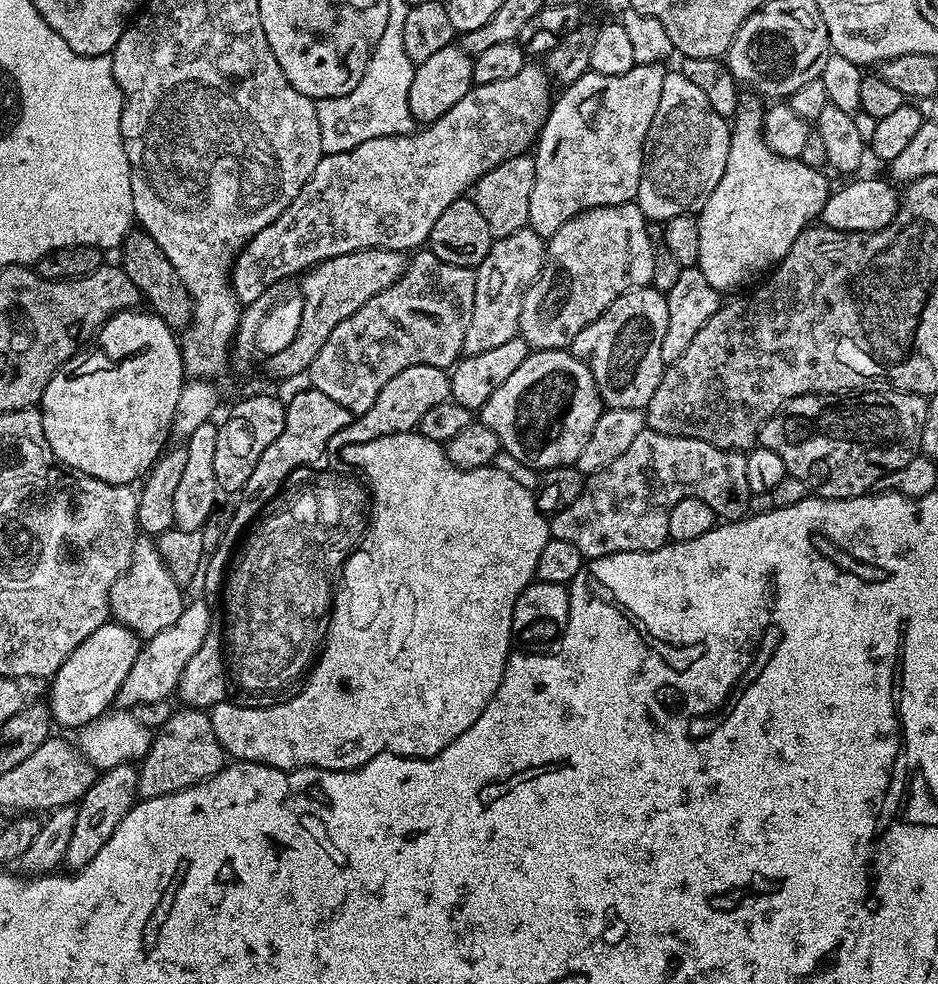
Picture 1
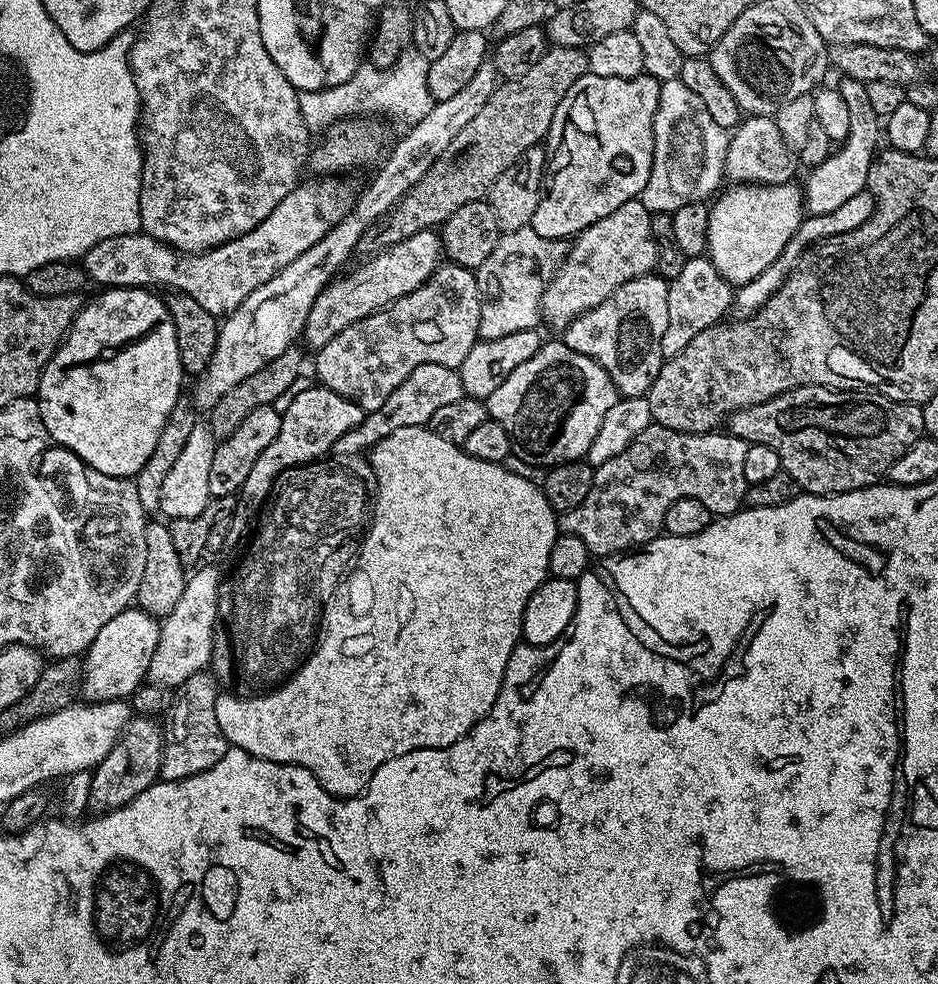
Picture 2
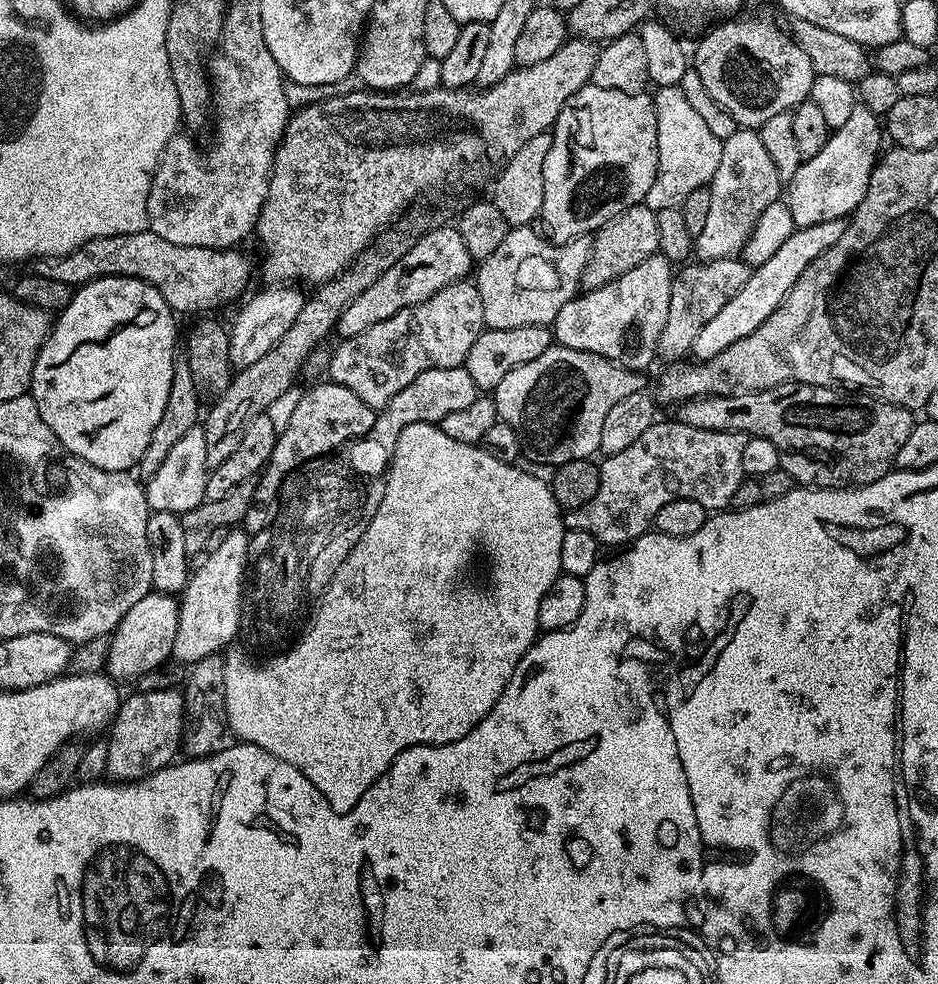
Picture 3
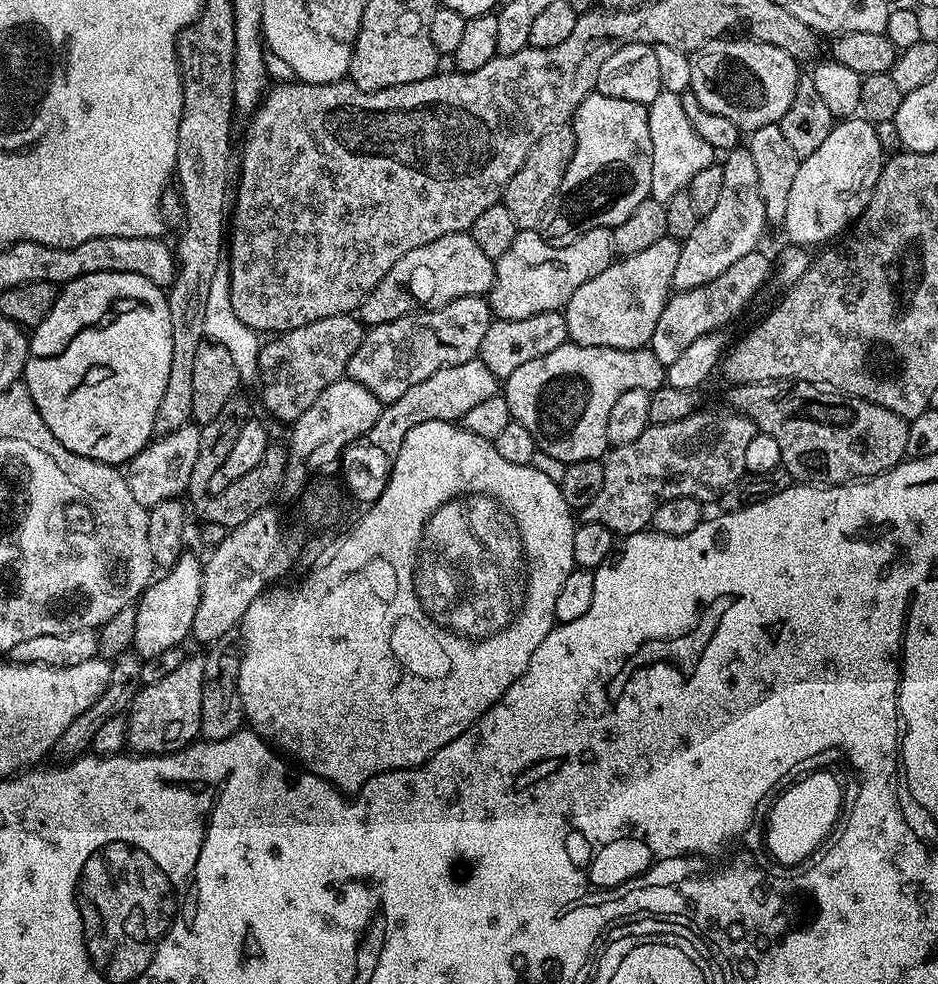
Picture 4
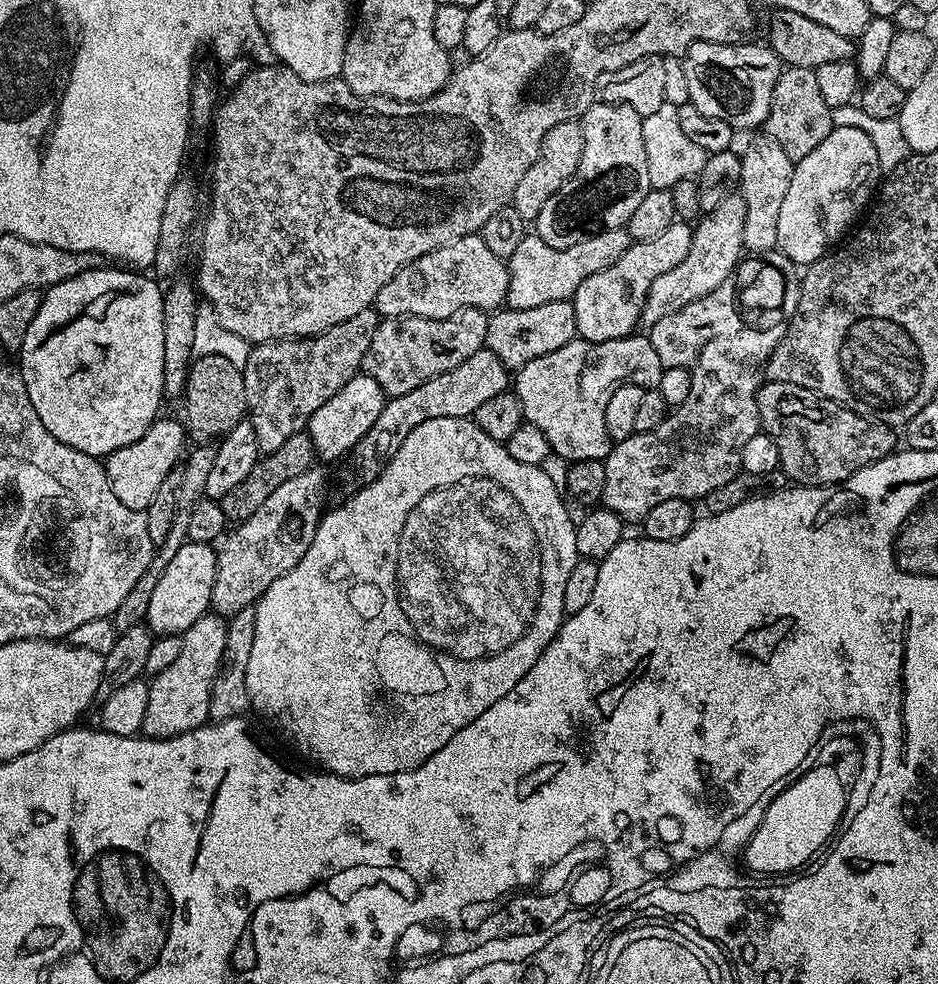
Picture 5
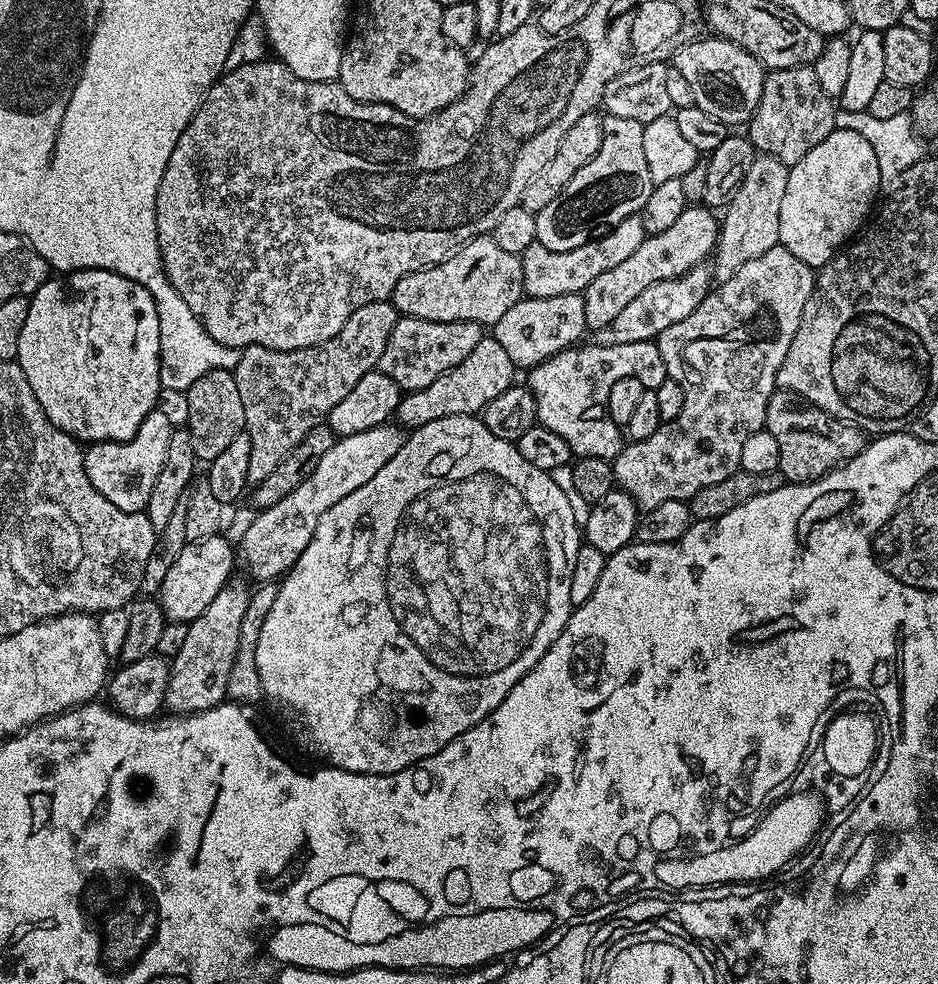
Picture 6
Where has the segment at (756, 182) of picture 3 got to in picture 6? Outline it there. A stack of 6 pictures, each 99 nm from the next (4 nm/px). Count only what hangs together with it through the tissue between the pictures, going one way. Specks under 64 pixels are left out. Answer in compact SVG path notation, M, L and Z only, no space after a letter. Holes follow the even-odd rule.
M707 265L691 268L686 274L666 282L656 282L638 294L606 326L595 331L595 343L602 345L626 345L631 342L653 341L662 330L676 322L684 321L687 315L698 308L712 288L712 272Z

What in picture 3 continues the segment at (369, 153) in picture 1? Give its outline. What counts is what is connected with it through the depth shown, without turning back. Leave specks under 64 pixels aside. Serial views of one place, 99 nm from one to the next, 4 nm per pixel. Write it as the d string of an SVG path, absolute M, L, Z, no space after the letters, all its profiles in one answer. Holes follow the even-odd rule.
M145 230L94 238L65 256L35 261L34 272L37 276L49 276L73 286L107 276L133 276L135 280L154 286L172 307L173 313L204 314L207 308L216 308L223 300L242 295L252 272L254 276L254 264L248 261L246 253L240 251L239 247L178 246L174 242L166 242L166 238L158 238L158 234L151 230Z

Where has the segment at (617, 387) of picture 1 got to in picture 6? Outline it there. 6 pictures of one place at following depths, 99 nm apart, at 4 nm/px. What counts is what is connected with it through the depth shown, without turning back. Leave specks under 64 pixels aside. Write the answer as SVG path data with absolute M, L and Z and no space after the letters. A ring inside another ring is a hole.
M690 206L662 234L645 235L642 246L625 258L618 266L598 274L583 292L586 322L589 329L597 330L612 322L638 294L656 282L666 282L686 274L691 268L703 265L713 255L720 236L721 221L717 213L707 206Z

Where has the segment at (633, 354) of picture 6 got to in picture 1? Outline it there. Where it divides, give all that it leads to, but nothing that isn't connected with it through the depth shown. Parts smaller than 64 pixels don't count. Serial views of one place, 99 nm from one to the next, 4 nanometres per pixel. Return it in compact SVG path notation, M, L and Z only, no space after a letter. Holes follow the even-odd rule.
M562 348L532 350L522 366L518 366L518 370L514 370L514 374L510 374L510 378L506 378L506 382L502 382L502 386L498 386L498 390L494 390L494 394L490 394L490 398L478 409L478 420L498 434L500 447L505 453L509 452L518 463L528 468L543 470L575 465L578 454L582 454L590 439L590 430L594 430L594 422L598 422L605 407L594 382L594 374L590 374L588 367L571 351Z

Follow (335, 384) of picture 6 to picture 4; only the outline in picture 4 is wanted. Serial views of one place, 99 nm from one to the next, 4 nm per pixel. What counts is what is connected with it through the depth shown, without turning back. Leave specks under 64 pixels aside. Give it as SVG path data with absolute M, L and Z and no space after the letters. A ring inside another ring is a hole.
M345 314L318 318L318 322L273 335L269 339L272 341L261 347L258 373L260 396L269 414L287 422L306 414L326 386L345 379L350 358L362 346L365 331L365 325L355 315Z

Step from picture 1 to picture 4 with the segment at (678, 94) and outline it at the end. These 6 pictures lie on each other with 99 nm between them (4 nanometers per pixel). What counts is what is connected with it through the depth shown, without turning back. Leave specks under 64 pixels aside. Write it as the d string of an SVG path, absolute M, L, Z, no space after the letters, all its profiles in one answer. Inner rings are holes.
M660 92L658 98L648 105L648 121L650 122L650 146L652 147L652 183L651 199L660 204L667 204L674 194L685 191L688 183L698 174L698 170L706 170L706 166L714 163L714 150L710 142L705 142L698 130L686 118L686 110L682 110L682 102L675 92Z

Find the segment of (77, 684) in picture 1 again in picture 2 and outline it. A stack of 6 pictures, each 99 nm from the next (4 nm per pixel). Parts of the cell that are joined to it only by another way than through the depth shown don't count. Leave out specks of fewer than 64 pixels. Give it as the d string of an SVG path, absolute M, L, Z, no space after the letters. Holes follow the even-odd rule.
M129 606L122 614L110 618L102 630L98 630L98 638L86 655L84 661L84 678L82 696L85 701L128 700L134 690L145 683L150 670L150 658L154 658L154 650L158 650L161 621L139 606Z

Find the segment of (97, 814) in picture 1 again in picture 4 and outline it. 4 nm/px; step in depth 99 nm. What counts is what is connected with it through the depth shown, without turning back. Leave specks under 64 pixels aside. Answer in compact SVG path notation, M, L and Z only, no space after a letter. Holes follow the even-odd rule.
M189 655L178 666L178 670L170 670L166 678L159 682L143 685L140 692L132 699L126 713L127 747L136 754L163 754L165 752L181 752L197 739L200 730L200 714L202 712L202 690L204 689L204 656Z

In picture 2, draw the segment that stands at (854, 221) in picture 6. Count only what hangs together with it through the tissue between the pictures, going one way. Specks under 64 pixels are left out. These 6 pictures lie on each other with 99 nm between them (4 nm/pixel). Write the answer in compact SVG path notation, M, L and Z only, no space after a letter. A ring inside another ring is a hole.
M841 77L837 83L836 87L849 109L850 127L847 138L841 141L826 162L807 173L808 178L804 181L805 209L811 215L829 213L835 207L842 206L847 199L867 189L869 168L878 150L878 140L880 138L881 141L882 138L882 120L871 109L865 86L866 84L857 79L848 77Z

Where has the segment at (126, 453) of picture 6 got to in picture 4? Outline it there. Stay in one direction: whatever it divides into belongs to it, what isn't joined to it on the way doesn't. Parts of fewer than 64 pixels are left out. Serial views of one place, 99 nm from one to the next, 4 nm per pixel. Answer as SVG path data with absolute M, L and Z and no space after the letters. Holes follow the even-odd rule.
M189 422L170 434L153 439L130 461L126 468L130 494L146 509L153 508L163 500L175 500L187 493L190 482L190 470L194 470L194 462L200 449L200 428Z

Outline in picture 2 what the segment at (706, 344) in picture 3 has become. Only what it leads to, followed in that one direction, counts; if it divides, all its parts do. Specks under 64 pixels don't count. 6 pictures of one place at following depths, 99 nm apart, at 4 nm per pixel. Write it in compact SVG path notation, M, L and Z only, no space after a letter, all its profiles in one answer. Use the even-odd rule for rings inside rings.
M865 190L847 199L842 206L835 207L829 213L816 216L805 215L803 222L798 226L798 230L794 230L794 238L790 238L790 242L786 242L786 250L782 250L782 254L778 254L778 258L774 258L774 262L770 262L770 266L766 266L766 270L762 270L762 274L758 274L758 278L739 285L735 289L735 315L740 318L753 316L782 286L782 282L786 282L786 278L794 270L797 262L800 261L801 252L811 248L813 244L820 244L822 241L834 238L838 234L850 234L850 230L858 230L858 226L862 226L862 222L866 222L866 218L870 218L875 205L871 192Z

